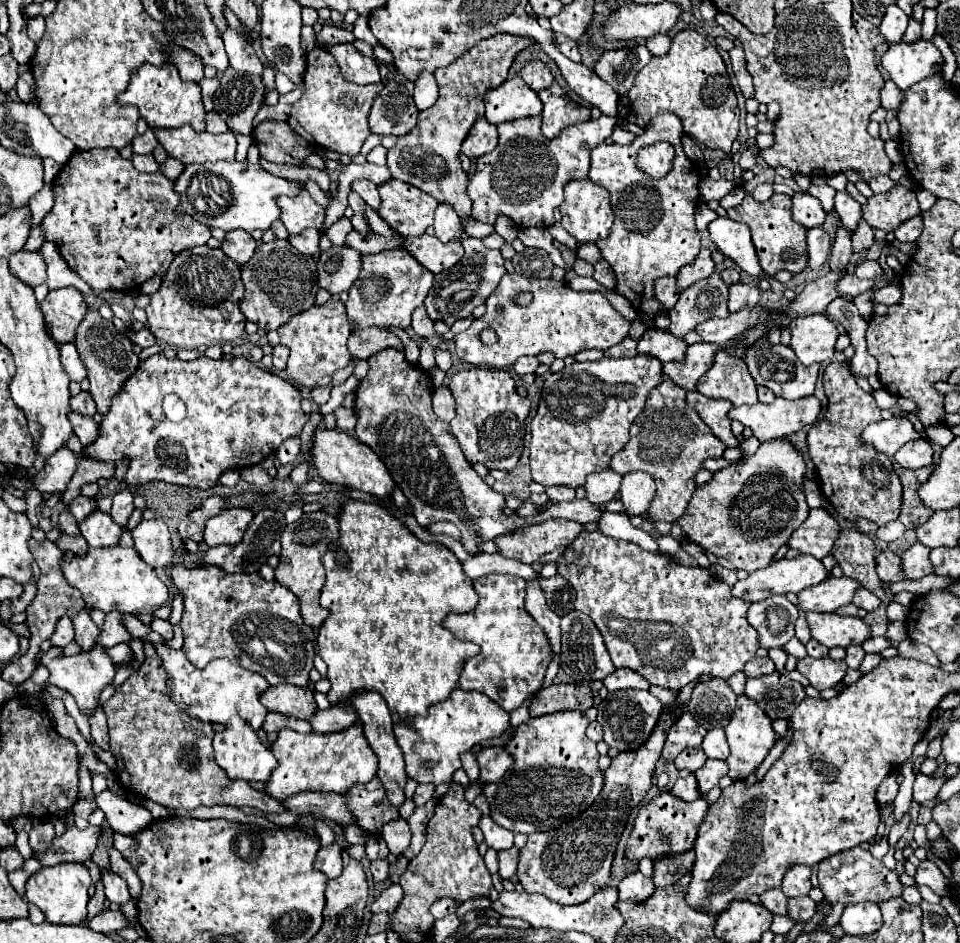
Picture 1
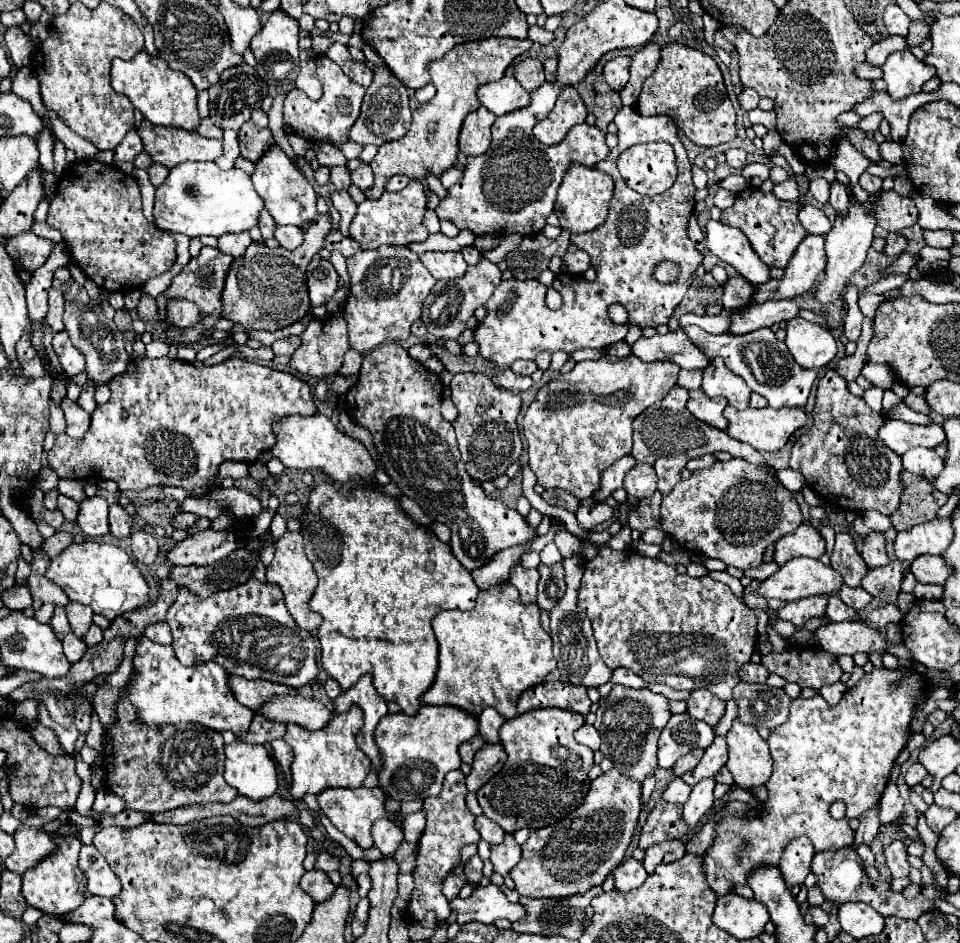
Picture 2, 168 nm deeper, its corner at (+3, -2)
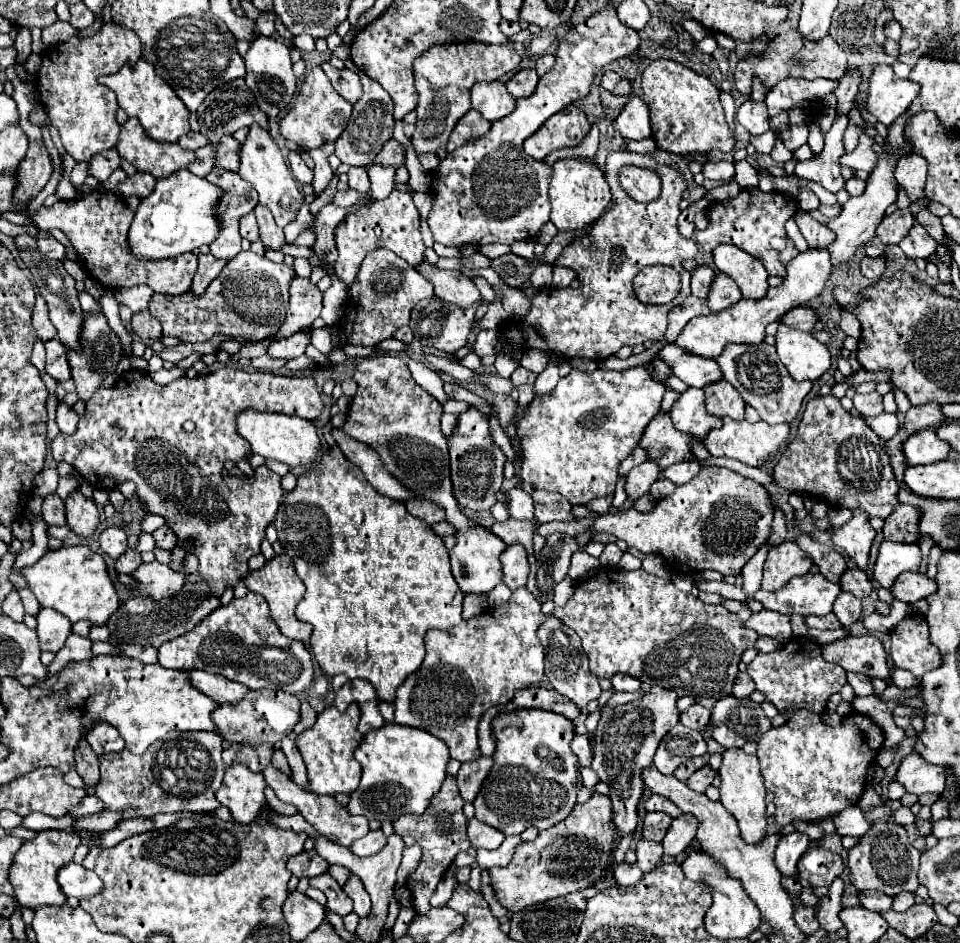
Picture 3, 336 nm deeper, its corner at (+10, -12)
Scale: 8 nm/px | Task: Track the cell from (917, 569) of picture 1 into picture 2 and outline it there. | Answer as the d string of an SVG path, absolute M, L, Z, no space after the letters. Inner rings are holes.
M892 561L886 567L880 569L870 569L864 575L862 587L876 599L884 601L884 603L896 603L898 593L900 593L900 583L902 583L902 571L904 571L904 563L900 561Z

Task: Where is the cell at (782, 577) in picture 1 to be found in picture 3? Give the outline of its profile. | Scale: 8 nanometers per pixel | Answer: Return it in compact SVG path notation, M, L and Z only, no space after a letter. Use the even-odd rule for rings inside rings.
M821 573L795 575L777 591L757 591L755 599L763 603L765 609L777 613L799 613L807 615L827 615L833 609L835 597L841 593L841 587L827 581Z

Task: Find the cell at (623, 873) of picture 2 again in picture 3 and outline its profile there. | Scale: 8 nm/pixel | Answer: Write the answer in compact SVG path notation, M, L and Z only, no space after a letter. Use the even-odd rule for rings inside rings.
M621 863L617 869L615 869L615 881L619 887L629 887L629 885L635 885L641 881L643 873L637 865L629 865L629 863Z

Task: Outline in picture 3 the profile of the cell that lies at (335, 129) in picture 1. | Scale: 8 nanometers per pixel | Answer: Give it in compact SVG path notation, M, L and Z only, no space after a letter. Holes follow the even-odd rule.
M313 67L311 71L307 71L303 79L295 105L281 117L279 131L285 139L297 143L299 147L315 149L325 143L333 143L333 139L337 139L337 135L345 131L349 115L351 115L351 103L333 89L321 67Z

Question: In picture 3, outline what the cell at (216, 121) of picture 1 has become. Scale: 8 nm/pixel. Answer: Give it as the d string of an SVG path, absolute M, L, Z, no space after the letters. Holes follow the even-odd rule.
M189 133L189 135L185 135L185 137L181 137L179 141L177 141L181 147L185 147L185 149L199 149L199 147L205 147L207 143L209 143L209 139L205 137L205 135L201 135L201 133Z

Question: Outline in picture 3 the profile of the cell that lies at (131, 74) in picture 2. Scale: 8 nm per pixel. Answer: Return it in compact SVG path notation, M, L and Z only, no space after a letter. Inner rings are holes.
M139 59L135 65L123 65L117 73L105 75L99 79L101 85L107 85L111 91L117 95L119 107L129 115L137 117L145 129L145 133L155 139L155 141L177 141L179 137L187 135L191 131L189 127L189 109L183 107L181 99L177 99L177 93L155 75L153 67L145 61Z

